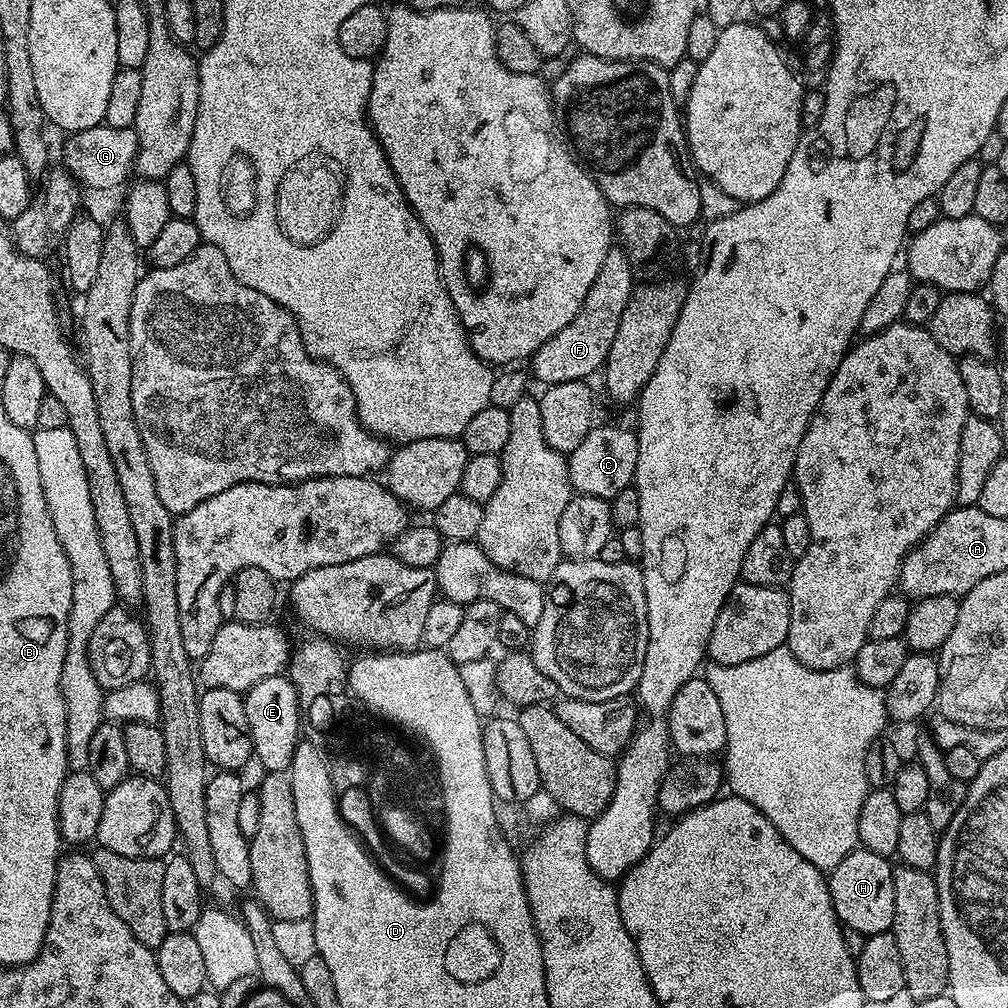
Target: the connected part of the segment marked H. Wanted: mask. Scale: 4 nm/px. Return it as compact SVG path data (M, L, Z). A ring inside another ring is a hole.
M858 846L838 866L827 873L826 879L832 905L841 925L858 930L863 936L877 936L891 929L894 922L894 864L889 857L879 856Z

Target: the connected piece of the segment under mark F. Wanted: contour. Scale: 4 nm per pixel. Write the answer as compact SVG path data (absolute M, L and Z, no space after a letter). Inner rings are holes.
M612 247L601 255L598 278L594 278L574 322L570 322L570 326L562 326L554 338L538 346L536 353L530 357L531 375L535 379L537 376L541 385L588 380L595 372L597 375L603 369L614 342L614 334L618 334L618 322L622 322L622 310L626 310L626 302L630 302L634 291L632 263L628 261L623 248Z

